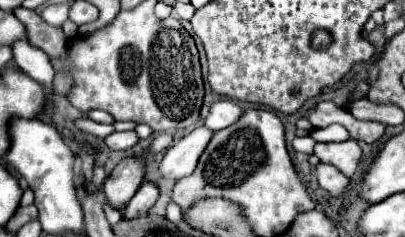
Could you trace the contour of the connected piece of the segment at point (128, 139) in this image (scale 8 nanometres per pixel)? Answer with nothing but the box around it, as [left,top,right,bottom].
[103,130,137,150]

